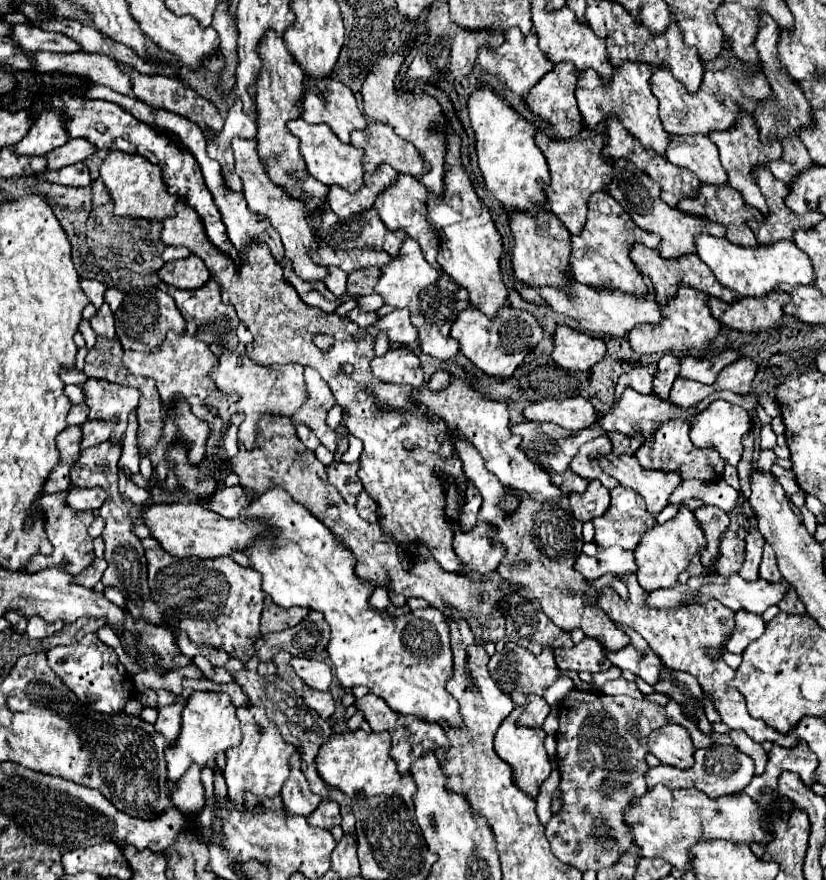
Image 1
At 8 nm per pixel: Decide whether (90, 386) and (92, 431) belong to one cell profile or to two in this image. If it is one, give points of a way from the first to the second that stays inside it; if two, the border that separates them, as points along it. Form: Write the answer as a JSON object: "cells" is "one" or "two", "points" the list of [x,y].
{"cells":"two","points":[[89,419],[112,421],[113,423],[115,423],[116,427],[115,430],[112,430],[110,440]]}

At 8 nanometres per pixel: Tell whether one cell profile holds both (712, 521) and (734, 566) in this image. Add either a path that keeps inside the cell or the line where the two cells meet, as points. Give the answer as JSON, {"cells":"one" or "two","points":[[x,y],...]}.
{"cells":"two","points":[[716,572],[714,564],[715,561],[718,560],[719,556],[719,543],[720,540],[722,540],[723,533],[726,532],[726,530],[729,528]]}

